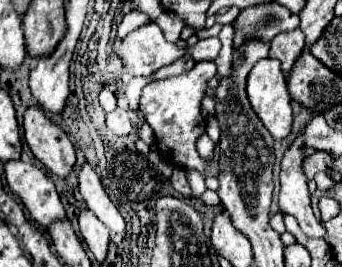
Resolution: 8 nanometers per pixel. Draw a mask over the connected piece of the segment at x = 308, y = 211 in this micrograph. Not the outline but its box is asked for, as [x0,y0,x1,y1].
[280,132,326,238]

